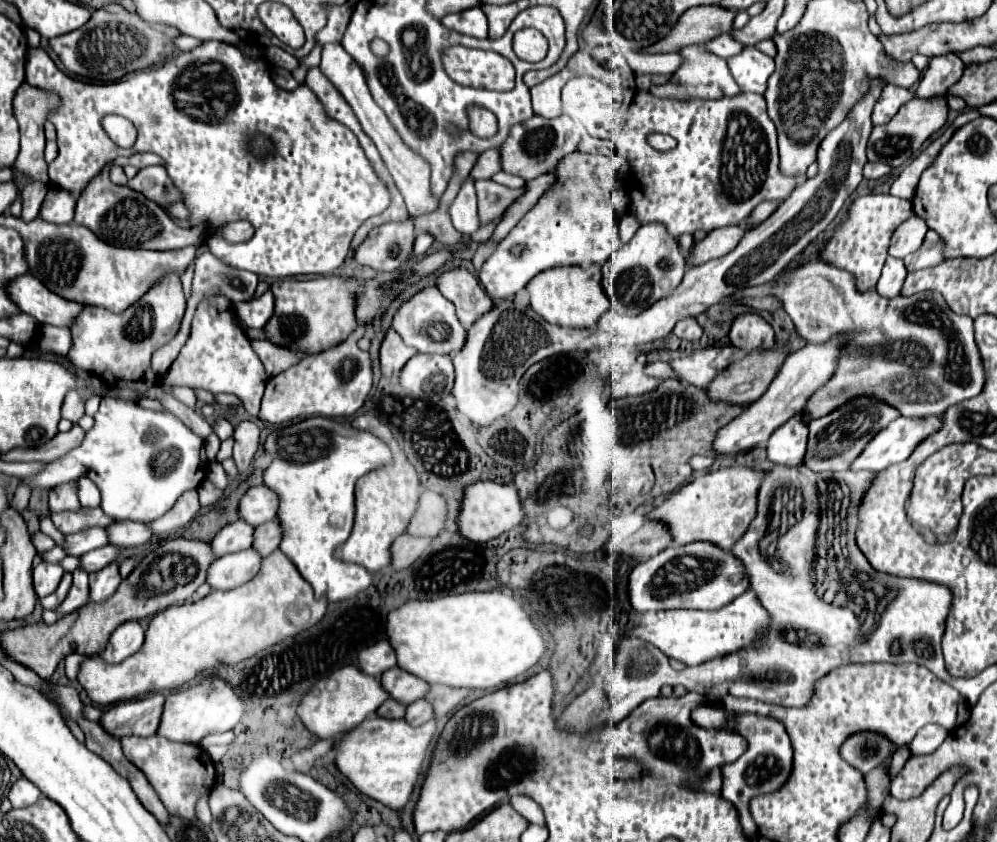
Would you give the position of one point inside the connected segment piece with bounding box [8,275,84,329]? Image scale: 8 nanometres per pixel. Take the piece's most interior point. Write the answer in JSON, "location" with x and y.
{"location":[27,292]}

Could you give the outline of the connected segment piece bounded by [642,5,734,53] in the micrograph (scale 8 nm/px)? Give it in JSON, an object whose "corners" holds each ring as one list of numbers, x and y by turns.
{"corners":[[700,5,682,13,674,29,670,29,670,33,662,41,642,51,674,53,680,51,682,47,706,43,722,33,728,33,732,29,732,23,734,23,734,11,722,9,718,5]]}

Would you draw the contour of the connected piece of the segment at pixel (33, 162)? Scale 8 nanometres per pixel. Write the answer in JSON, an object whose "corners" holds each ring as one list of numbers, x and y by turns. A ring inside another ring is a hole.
{"corners":[[22,83,16,91,14,97,14,115,20,123,20,153,18,159,14,163,14,169,18,169,20,173,28,175,33,181,39,181,49,184,48,165,44,161,44,145,46,145,46,137,44,137,44,123,48,121,48,115,60,105,60,97,56,97,56,93,52,91,44,91,44,89,36,89,28,83]]}

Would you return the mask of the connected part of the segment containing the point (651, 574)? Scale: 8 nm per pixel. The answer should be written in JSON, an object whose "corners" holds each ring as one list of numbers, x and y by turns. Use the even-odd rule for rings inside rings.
{"corners":[[706,543,666,547,656,557,638,563,628,577,628,599,640,613,662,609,712,611,734,601,746,589,746,573,742,573,742,565,734,561,734,555]]}

